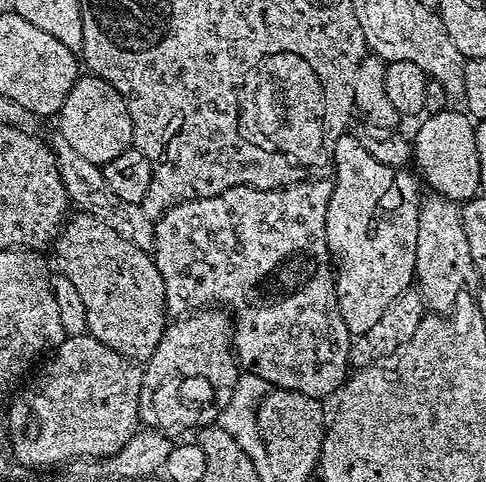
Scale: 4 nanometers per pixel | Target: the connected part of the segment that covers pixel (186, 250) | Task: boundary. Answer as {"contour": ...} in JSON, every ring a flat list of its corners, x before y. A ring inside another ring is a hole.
{"contour":[[323,178,304,179,302,183,292,183,290,187,280,187,278,191,262,191,256,187,234,187,225,189,225,193,220,195,179,203,175,207,170,207,161,218,154,220,155,246,153,248,155,265,161,273,167,290,168,312,182,317,190,312,193,305,205,305,206,303,228,303,239,307,240,355,243,356,243,362,249,366,250,374,263,378,272,388,296,391,302,395,308,395,310,399,317,400,322,400,323,395,333,394,332,396,334,396,347,382,353,338,349,329,345,329,345,321,341,321,341,313,337,309,335,275,333,274,329,245,325,237,325,213,329,209,329,197,333,193,333,182,330,178]]}

